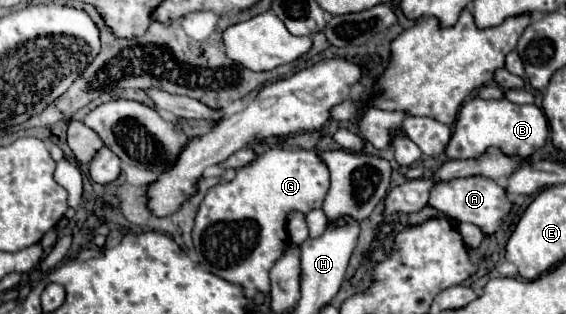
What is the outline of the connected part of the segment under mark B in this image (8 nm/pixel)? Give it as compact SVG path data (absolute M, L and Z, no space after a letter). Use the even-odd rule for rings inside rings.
M474 97L466 101L458 111L450 143L446 145L446 155L450 159L478 159L486 153L486 149L498 147L504 155L528 159L546 143L546 137L548 121L536 105L516 105L508 99L484 101Z

